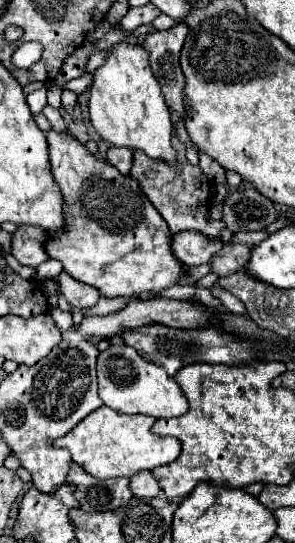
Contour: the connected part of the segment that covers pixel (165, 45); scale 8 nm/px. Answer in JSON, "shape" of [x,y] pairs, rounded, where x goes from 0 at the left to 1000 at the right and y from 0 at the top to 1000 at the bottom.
{"shape":[[[607,41],[580,55],[498,63],[485,77],[485,88],[512,99],[505,118],[519,125],[519,136],[546,155],[553,173],[566,177],[566,188],[593,221],[634,214],[627,173],[620,173],[627,144],[607,122],[607,96],[620,88],[627,66],[634,66],[634,52],[627,44]]]}

